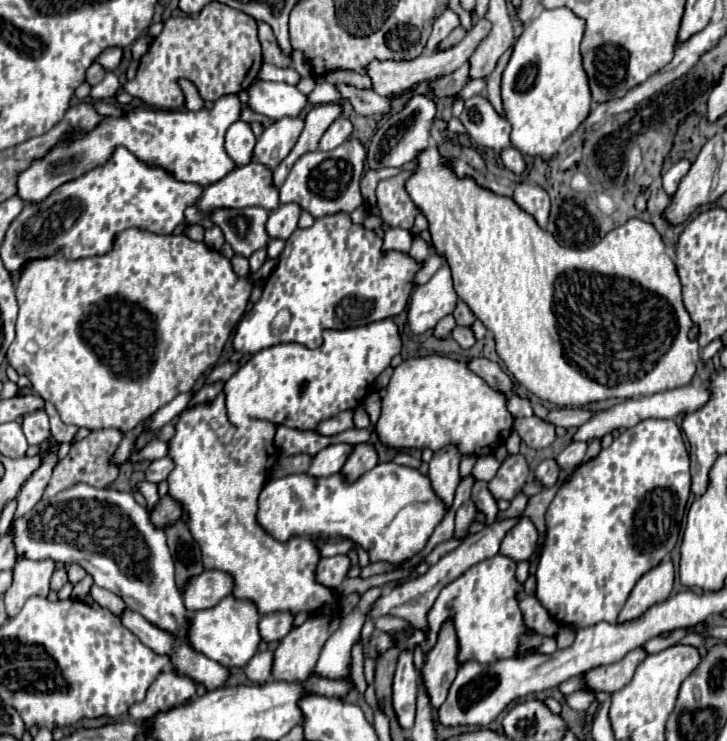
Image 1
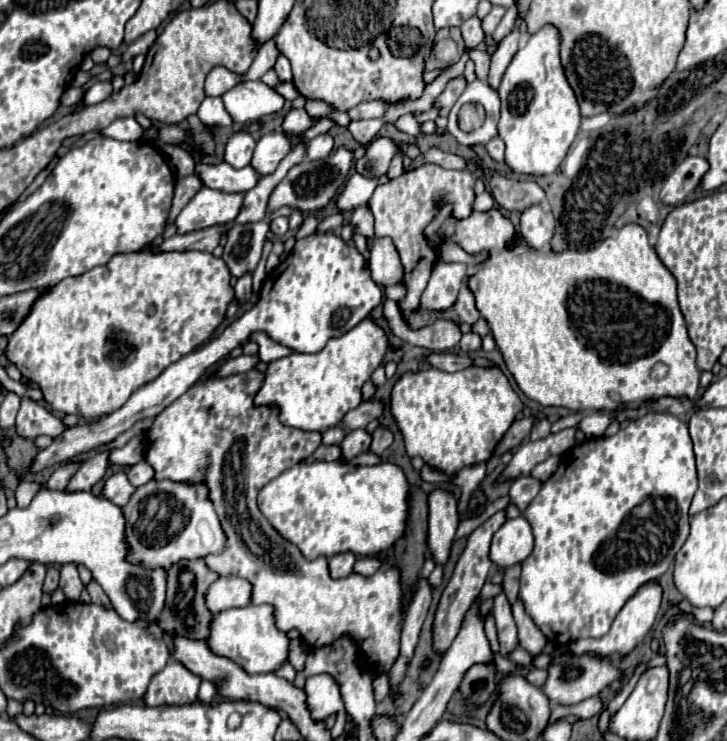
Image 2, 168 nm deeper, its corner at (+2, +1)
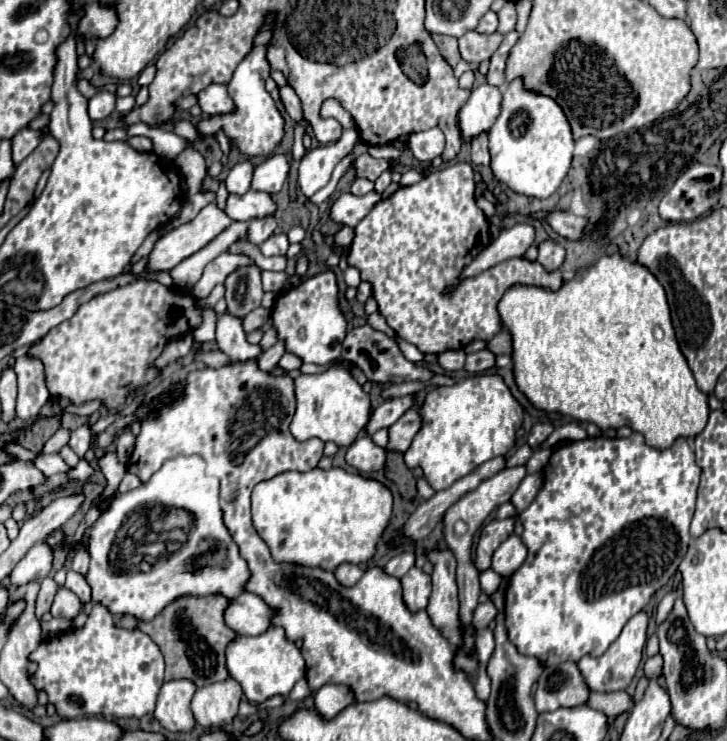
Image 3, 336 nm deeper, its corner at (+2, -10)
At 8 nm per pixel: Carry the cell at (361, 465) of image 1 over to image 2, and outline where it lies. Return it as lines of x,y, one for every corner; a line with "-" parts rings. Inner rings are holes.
377,428
373,432
373,442
369,446
369,452
379,456
379,454
383,454
391,446
391,442
393,442
393,434
389,430
385,430
385,428

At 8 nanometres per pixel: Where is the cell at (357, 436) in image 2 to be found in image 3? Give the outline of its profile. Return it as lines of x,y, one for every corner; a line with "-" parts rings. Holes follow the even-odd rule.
359,437
349,449
347,449
347,463
355,467
361,475
373,473
385,467
385,449
375,445
371,437

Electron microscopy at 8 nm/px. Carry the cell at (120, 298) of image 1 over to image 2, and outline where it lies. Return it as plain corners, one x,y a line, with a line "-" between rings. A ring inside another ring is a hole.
145,246
137,252
117,254
105,266
45,288
33,302
29,316
9,336
5,356
41,388
53,410
95,422
121,408
137,388
153,382
167,366
205,344
225,320
233,298
231,272
223,258
199,250
155,252
153,246

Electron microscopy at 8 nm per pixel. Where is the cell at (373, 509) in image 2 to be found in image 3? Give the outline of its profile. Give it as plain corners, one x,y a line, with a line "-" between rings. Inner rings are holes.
311,469
307,473
285,471
273,479
265,479
255,485
251,495
253,527
261,539
269,545
273,559
279,563
297,563
301,567
321,567
335,571
341,563
363,563
375,555
375,545
383,535
391,517
393,497
391,491
375,481
365,479
359,473
347,473
345,469

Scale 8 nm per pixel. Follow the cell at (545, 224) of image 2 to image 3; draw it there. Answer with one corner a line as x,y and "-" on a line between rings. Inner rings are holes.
543,241
539,245
537,261
545,267
545,271
557,271
565,261
565,249
555,241

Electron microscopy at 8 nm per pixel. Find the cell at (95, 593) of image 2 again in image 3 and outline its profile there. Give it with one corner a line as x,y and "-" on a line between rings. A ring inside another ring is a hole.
69,569
63,587
67,587
69,591
73,591
73,593
75,593
83,603
85,603
85,613
91,611
91,589
89,589
89,585
85,583
85,579
83,579
81,573

